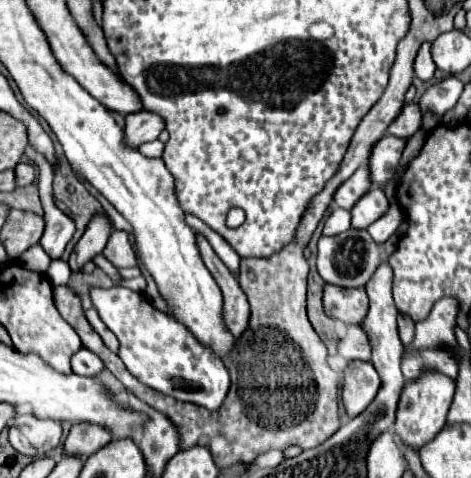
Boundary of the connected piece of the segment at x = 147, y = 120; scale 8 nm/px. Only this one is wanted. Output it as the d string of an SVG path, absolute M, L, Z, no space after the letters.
M140 111L136 115L128 115L124 127L124 143L128 147L140 147L142 143L158 139L160 131L164 129L164 121L150 111Z

